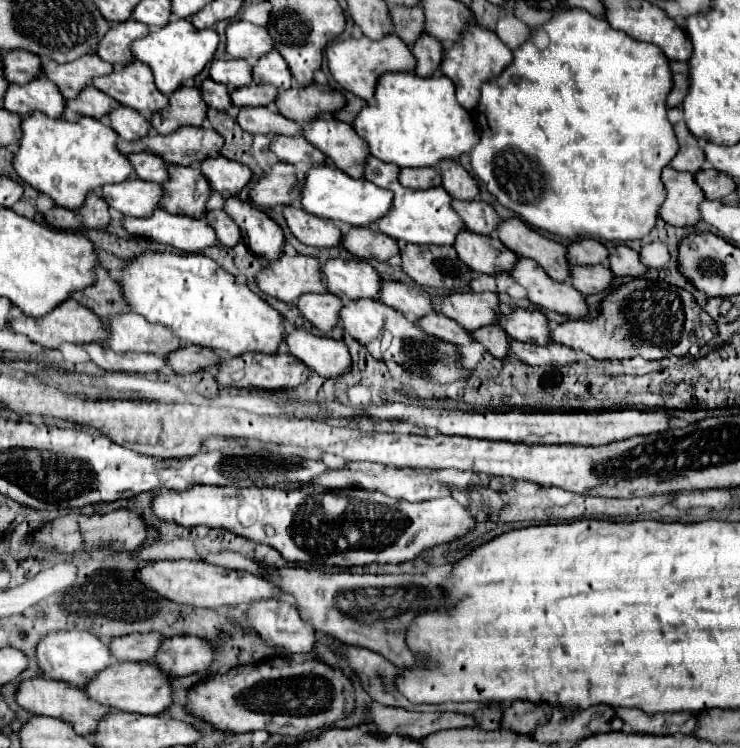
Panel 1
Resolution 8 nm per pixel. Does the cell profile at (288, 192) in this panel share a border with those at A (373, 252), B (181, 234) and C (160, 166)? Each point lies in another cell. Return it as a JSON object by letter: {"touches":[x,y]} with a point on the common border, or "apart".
{"A":"apart","B":"apart","C":"apart"}

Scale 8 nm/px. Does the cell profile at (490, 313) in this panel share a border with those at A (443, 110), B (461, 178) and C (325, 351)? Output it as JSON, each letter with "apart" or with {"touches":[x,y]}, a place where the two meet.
{"A":"apart","B":"apart","C":"apart"}

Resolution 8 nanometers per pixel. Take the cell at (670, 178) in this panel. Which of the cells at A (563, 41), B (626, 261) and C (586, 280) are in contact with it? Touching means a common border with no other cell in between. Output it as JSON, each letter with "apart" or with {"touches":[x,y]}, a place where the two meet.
{"A":{"touches":[665,189]},"B":"apart","C":"apart"}

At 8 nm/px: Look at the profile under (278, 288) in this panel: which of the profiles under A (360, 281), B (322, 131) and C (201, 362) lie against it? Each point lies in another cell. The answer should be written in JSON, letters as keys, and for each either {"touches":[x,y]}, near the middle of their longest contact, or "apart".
{"A":{"touches":[323,277]},"B":"apart","C":"apart"}

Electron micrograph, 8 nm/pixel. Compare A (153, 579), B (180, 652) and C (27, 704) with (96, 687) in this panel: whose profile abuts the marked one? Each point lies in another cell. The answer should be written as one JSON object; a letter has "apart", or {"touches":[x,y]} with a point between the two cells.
{"A":"apart","B":{"touches":[159,669]},"C":{"touches":[93,700]}}

